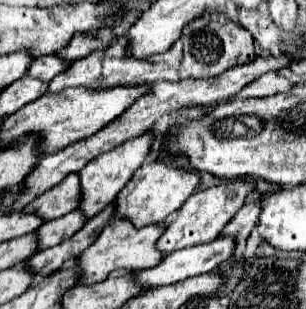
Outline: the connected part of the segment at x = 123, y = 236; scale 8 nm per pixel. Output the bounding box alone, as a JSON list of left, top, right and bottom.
[79,217,165,285]

